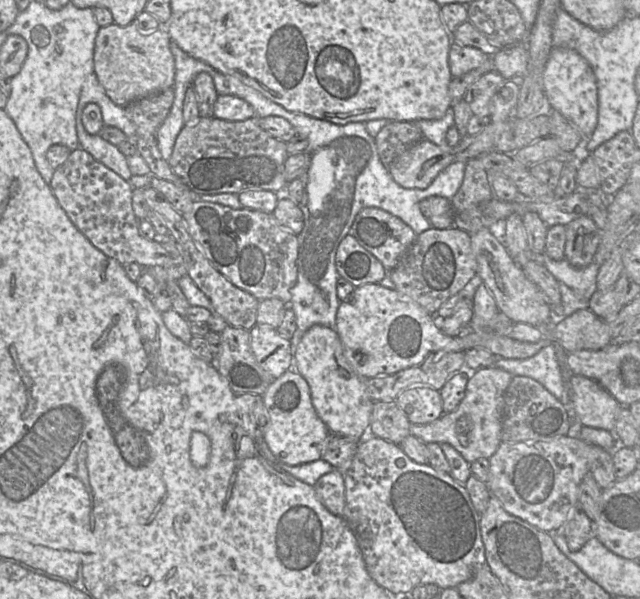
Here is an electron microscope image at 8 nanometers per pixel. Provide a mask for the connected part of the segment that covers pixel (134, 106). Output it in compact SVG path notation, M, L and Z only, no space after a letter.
M170 87L122 108L136 127L133 140L137 146L137 154L146 161L151 174L178 187L187 187L172 171L168 162L162 158L157 142L158 130L168 116L173 100L174 89Z

